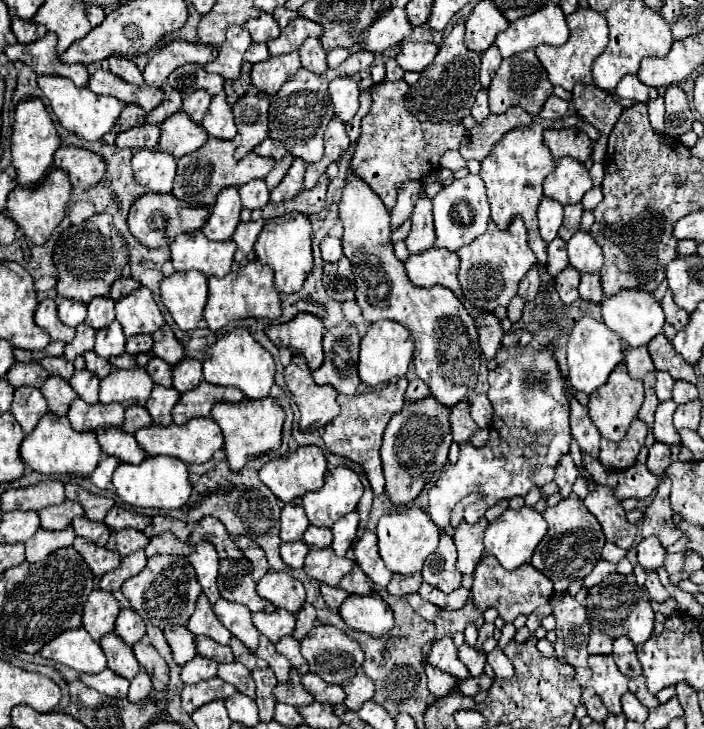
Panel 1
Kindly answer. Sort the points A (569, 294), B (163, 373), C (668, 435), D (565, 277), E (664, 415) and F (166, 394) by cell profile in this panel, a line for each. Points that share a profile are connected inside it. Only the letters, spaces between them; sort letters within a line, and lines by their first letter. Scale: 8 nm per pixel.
A D
B
C E
F

